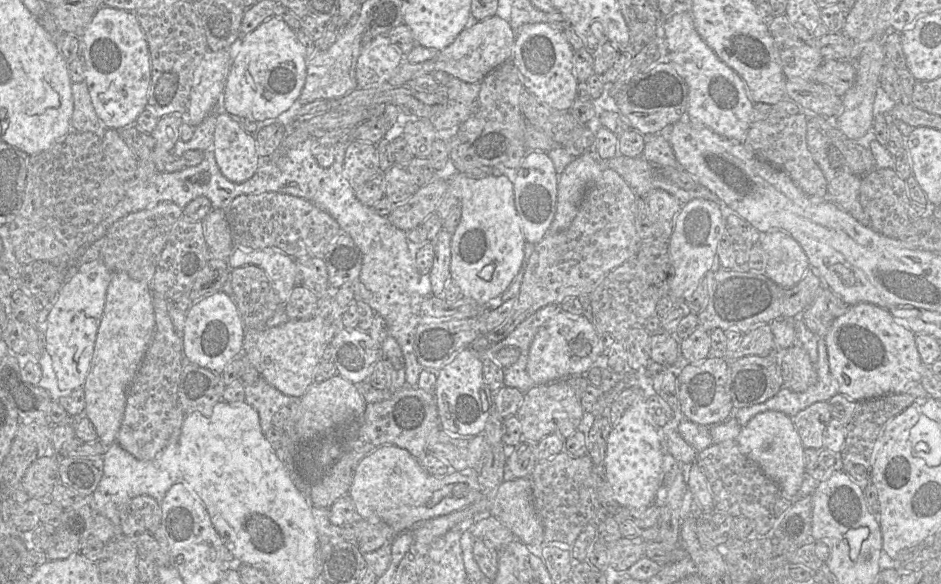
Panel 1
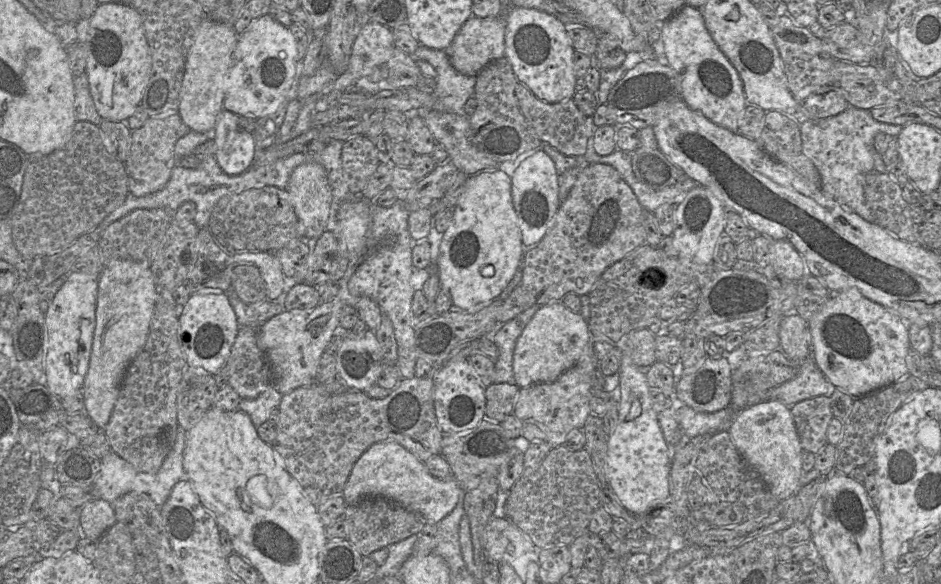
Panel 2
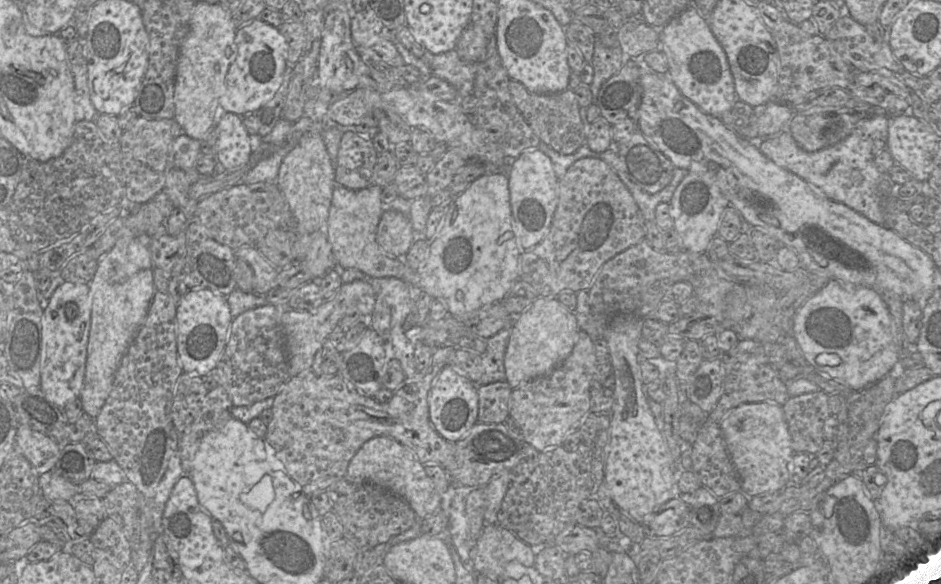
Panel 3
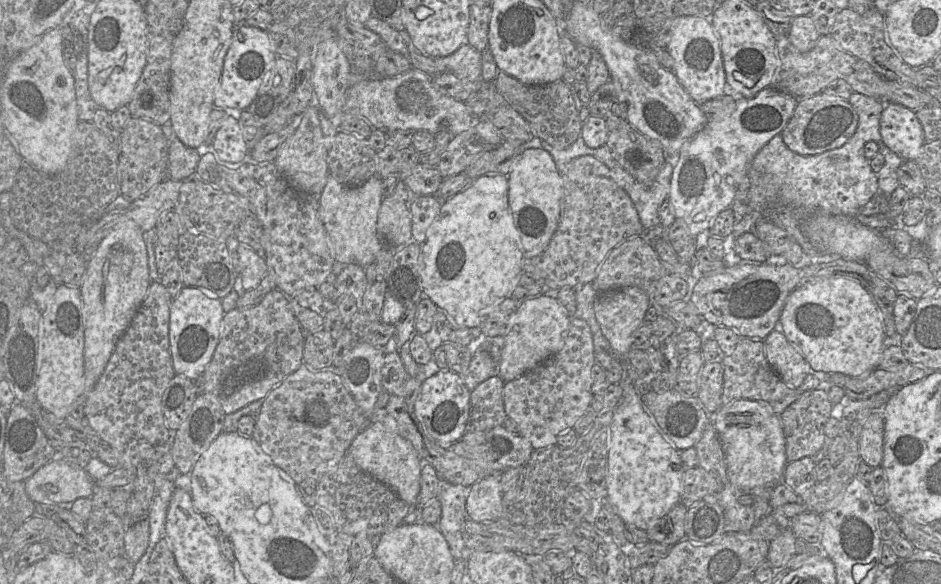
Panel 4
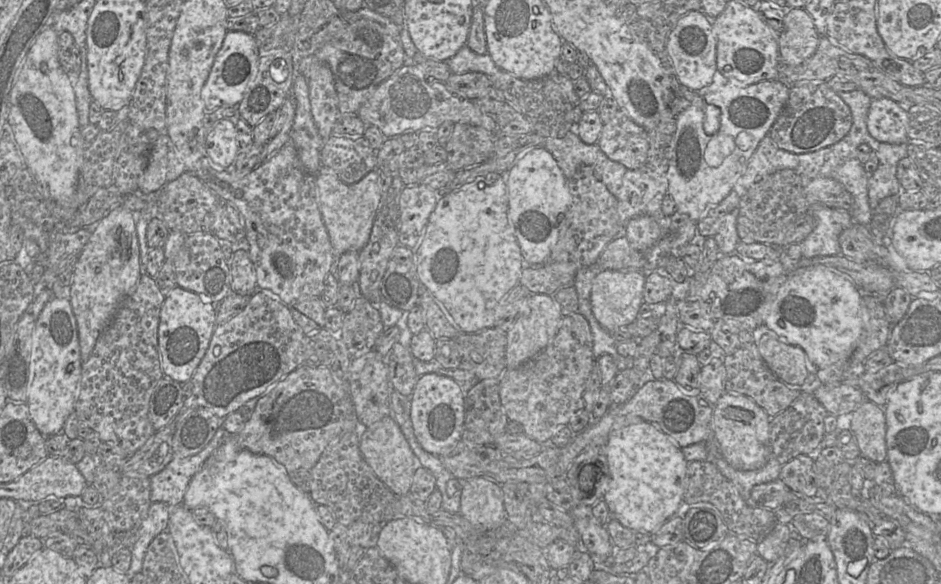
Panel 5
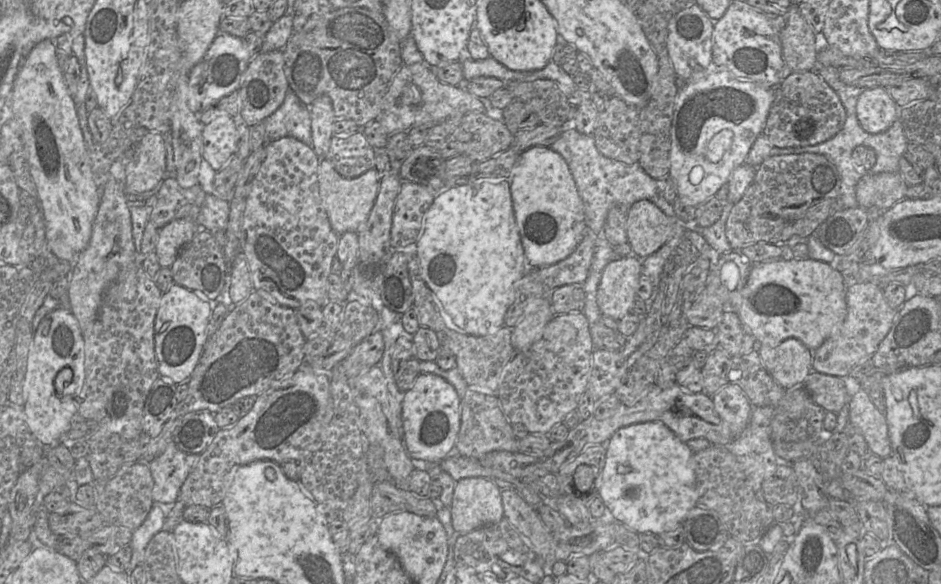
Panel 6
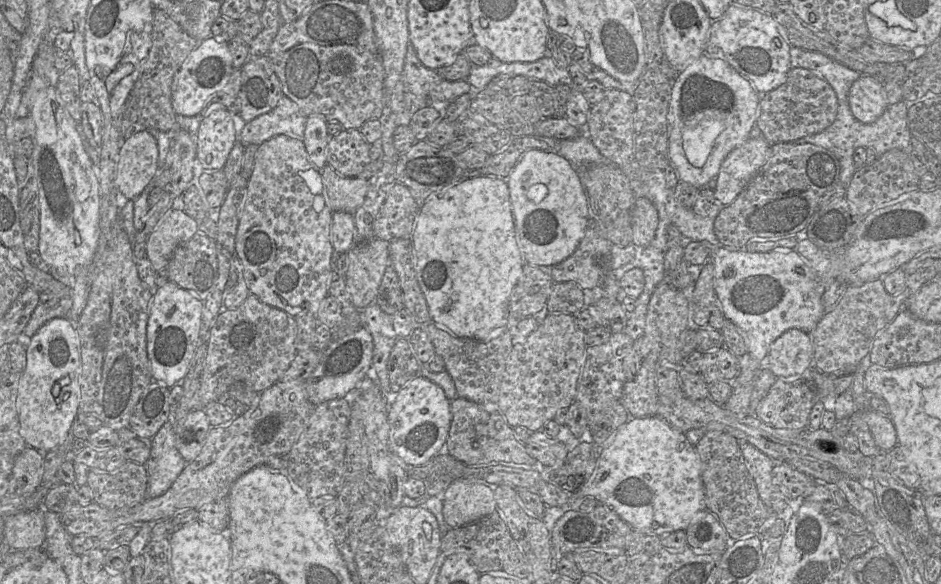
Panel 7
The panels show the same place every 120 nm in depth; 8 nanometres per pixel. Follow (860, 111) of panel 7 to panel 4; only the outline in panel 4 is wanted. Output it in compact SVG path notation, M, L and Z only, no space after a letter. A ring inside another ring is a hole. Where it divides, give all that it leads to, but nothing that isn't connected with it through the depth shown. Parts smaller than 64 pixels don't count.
M886 103L880 115L884 145L904 161L915 161L925 143L923 128L915 112L896 103Z

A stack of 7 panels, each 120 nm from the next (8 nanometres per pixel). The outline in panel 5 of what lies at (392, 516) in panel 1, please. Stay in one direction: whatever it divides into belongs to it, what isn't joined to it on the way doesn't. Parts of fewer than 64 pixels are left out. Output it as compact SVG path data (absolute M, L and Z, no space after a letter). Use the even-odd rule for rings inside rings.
M386 416L369 427L365 427L360 437L360 452L374 474L396 496L410 493L413 475L416 471L416 456L403 435L399 425L391 416Z

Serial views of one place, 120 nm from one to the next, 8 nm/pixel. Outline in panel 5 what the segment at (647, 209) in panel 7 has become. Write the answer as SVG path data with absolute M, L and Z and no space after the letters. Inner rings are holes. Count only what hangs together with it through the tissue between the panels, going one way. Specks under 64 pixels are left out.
M640 215L626 223L625 236L632 248L645 253L662 237L662 229L652 217Z

